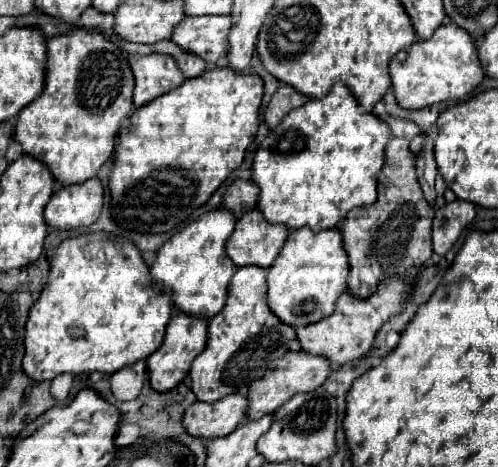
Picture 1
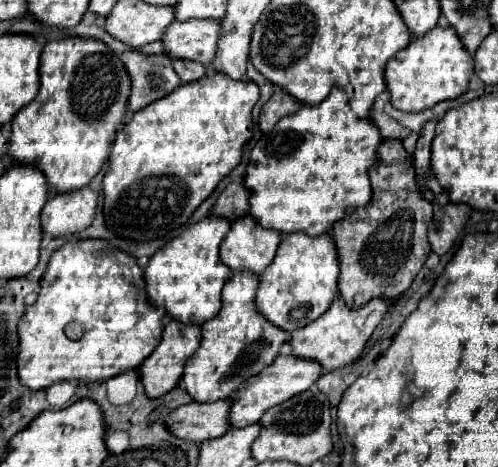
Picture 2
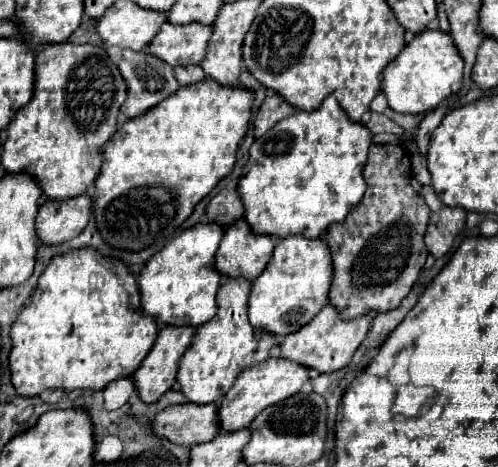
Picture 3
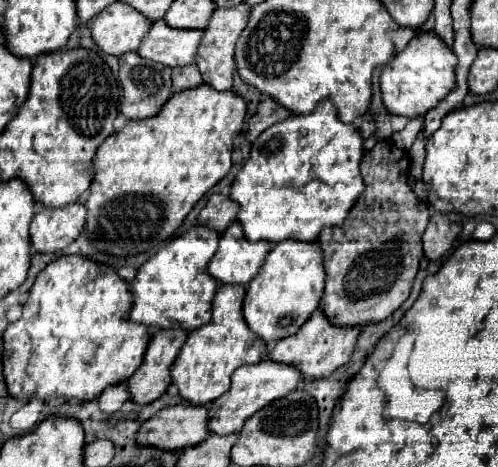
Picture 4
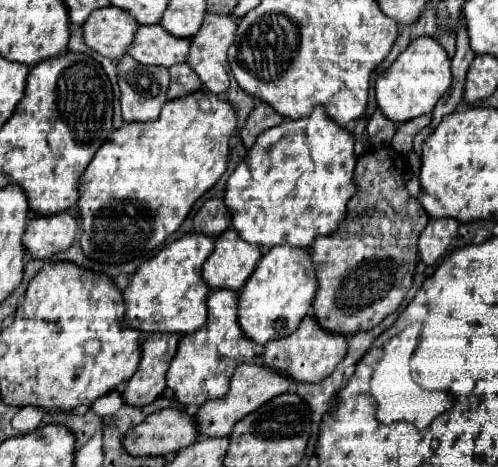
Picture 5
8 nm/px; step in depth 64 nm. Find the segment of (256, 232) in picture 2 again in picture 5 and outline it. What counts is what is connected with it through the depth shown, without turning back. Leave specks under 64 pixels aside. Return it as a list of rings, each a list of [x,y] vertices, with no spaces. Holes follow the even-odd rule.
[[[228,228],[220,236],[216,236],[216,248],[204,262],[204,280],[212,284],[212,290],[240,290],[246,284],[248,276],[256,270],[260,256],[260,246],[244,244],[238,232],[234,228]]]

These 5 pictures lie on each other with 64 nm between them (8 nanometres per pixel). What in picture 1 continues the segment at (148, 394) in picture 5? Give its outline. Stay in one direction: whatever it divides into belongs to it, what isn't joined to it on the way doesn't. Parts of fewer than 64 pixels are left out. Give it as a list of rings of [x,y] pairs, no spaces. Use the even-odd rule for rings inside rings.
[[[178,312],[170,318],[168,328],[166,328],[168,338],[164,338],[162,346],[146,360],[146,368],[150,374],[150,386],[158,392],[166,392],[170,388],[176,388],[190,372],[190,366],[194,358],[206,348],[208,340],[208,320],[206,318],[196,318],[184,312]]]

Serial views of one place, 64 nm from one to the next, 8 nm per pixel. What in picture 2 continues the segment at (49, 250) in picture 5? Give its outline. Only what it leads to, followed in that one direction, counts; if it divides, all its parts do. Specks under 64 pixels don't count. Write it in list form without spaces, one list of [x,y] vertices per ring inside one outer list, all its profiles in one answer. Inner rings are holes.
[[[90,186],[78,192],[56,194],[42,208],[42,230],[50,236],[76,234],[88,228],[96,216],[98,192]]]

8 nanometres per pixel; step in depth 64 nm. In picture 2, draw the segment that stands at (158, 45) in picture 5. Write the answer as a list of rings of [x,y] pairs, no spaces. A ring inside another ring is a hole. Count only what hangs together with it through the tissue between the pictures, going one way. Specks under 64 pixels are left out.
[[[192,18],[186,22],[172,22],[162,40],[170,56],[196,60],[208,66],[216,58],[220,30],[222,20]]]

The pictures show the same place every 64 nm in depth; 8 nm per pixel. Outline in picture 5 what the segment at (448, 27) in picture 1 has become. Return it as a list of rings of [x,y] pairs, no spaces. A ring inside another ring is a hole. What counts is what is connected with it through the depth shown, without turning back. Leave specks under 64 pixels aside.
[[[420,36],[410,42],[410,46],[392,62],[392,66],[382,72],[376,80],[376,100],[386,118],[394,122],[408,122],[412,118],[432,112],[436,102],[450,90],[452,72],[450,58],[436,38]]]

